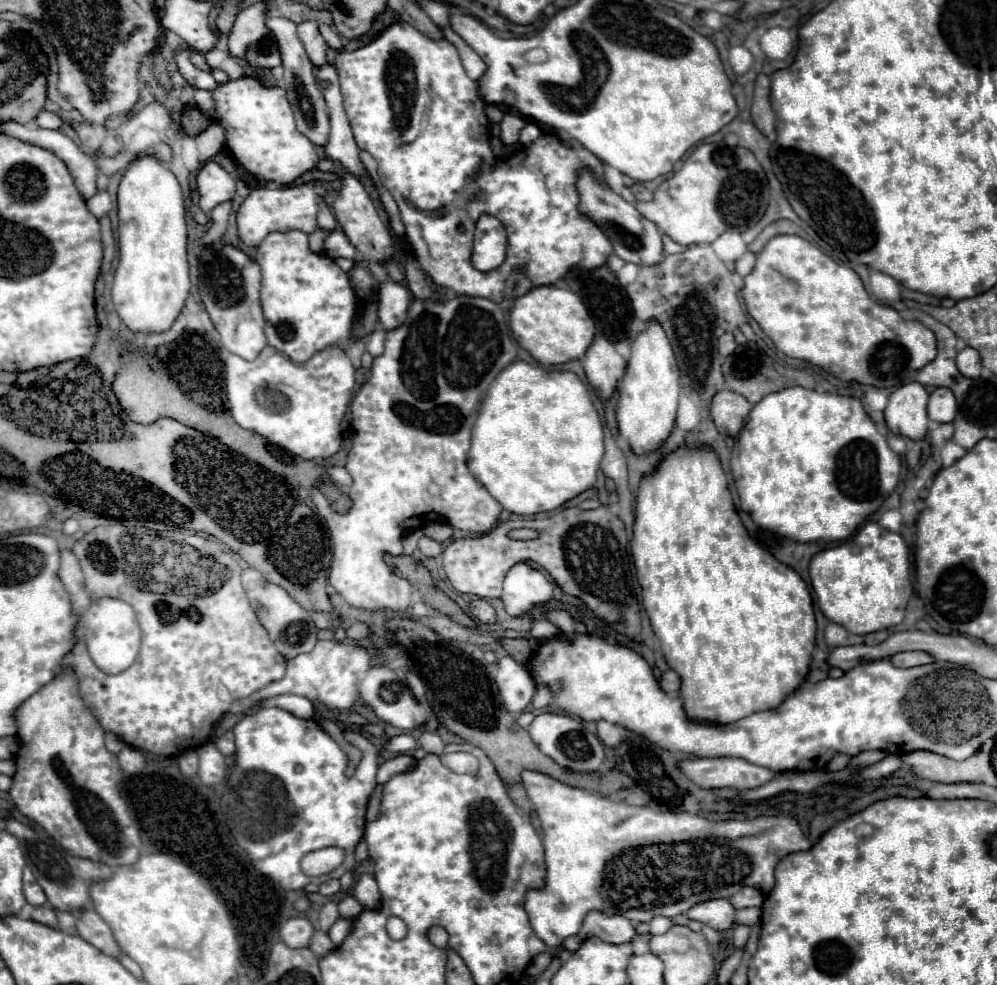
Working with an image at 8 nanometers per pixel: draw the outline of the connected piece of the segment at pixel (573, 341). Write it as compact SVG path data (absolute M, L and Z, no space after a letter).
M555 285L537 287L519 297L511 309L509 327L517 343L541 365L561 365L581 359L597 335L593 316L581 296Z

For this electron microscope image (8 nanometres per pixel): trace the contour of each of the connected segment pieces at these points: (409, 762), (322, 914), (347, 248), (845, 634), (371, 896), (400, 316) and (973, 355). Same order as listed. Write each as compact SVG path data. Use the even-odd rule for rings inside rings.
M397 755L397 757L389 759L389 761L385 761L379 767L379 773L377 773L377 785L385 785L393 775L411 771L415 765L417 765L417 761L411 755Z
M335 901L325 903L323 909L319 911L319 917L317 917L317 921L319 921L319 929L321 929L321 931L327 931L327 929L337 921L337 919L339 919L337 903L335 903Z
M329 235L325 241L325 253L329 253L329 257L337 259L337 257L355 257L355 247L351 245L351 241L345 235Z
M829 623L825 629L825 641L829 647L843 647L843 645L861 645L865 641L865 637L853 635L837 623Z
M359 875L355 887L353 887L353 897L365 907L365 909L377 909L381 905L381 895L377 889L377 881L373 875Z
M385 279L379 285L379 321L385 329L395 329L405 321L405 313L409 309L411 293L405 285Z
M965 347L959 355L957 355L957 369L969 377L969 379L977 379L981 375L981 359L979 353L971 347Z

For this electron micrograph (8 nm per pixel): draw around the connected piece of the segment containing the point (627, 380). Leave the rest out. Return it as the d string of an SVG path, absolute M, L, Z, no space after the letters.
M649 323L647 331L639 333L633 343L631 359L627 363L627 373L619 385L617 399L619 433L635 455L655 453L667 443L675 427L679 393L679 369L669 339L659 323Z

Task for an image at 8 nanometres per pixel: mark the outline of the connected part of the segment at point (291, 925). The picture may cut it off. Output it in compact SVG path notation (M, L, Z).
M291 917L287 919L281 929L279 929L279 939L291 947L291 949L299 949L299 947L307 947L309 939L313 935L313 923L307 917Z

